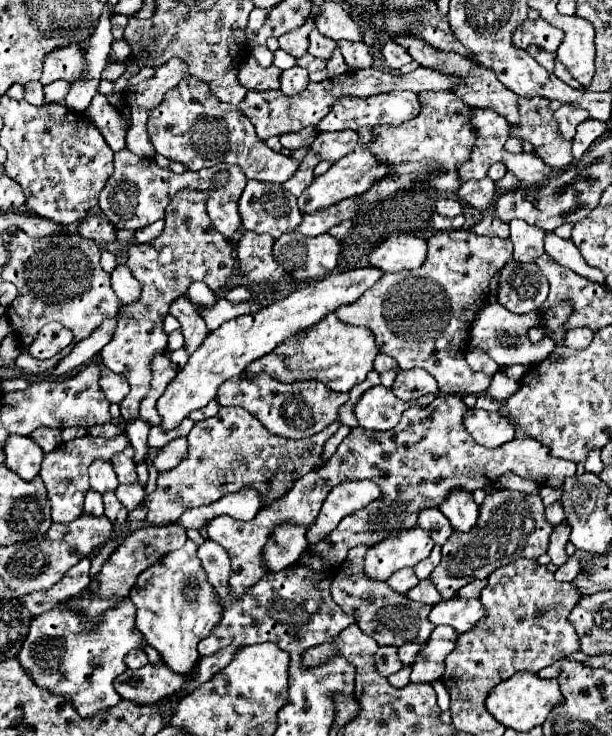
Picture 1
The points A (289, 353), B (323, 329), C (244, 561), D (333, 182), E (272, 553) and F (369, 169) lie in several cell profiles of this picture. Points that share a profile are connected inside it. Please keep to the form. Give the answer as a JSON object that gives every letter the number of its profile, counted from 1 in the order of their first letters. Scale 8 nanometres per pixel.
{"A":1,"B":1,"C":2,"D":3,"E":4,"F":3}

